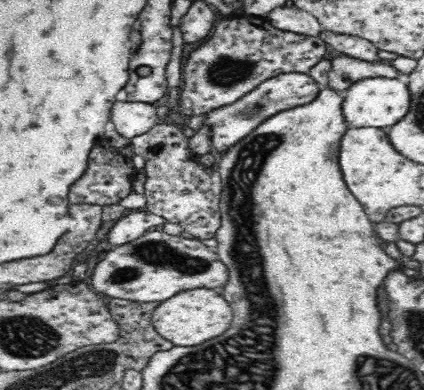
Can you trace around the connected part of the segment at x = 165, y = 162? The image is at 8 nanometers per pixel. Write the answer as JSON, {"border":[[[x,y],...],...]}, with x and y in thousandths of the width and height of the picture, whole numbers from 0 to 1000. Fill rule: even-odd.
{"border":[[[368,315],[342,344],[309,354],[318,395],[340,408],[340,492],[349,541],[382,554],[392,569],[420,574],[458,613],[507,610],[521,577],[519,510],[524,459],[517,441],[453,400],[443,367],[448,341],[401,315]]]}

